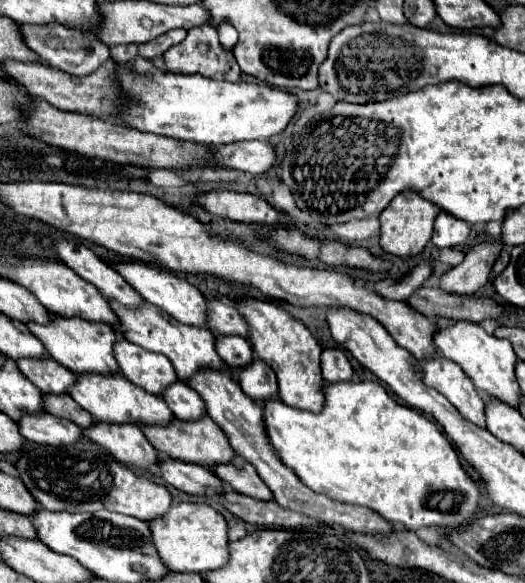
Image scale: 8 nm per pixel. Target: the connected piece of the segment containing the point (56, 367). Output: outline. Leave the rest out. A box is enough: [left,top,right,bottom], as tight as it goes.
[17,358,75,394]

